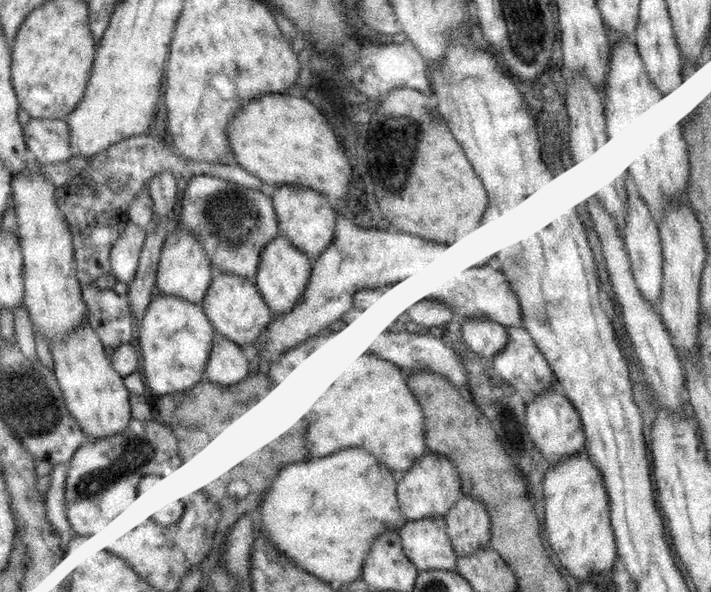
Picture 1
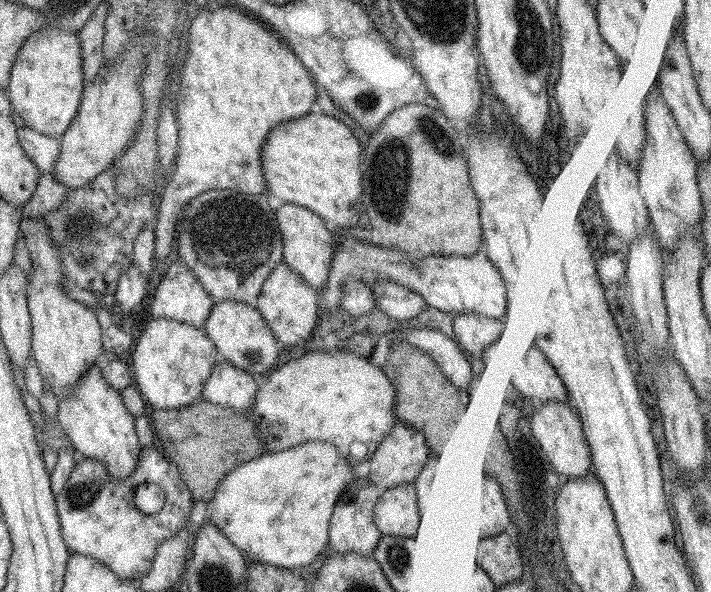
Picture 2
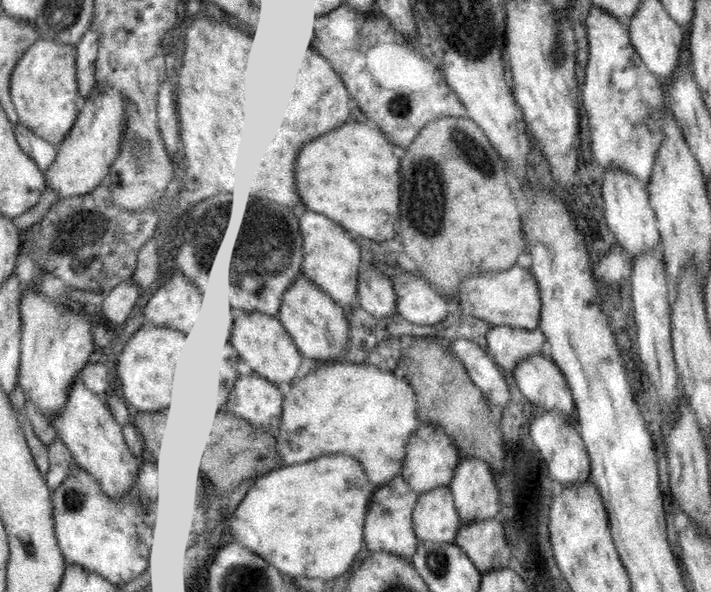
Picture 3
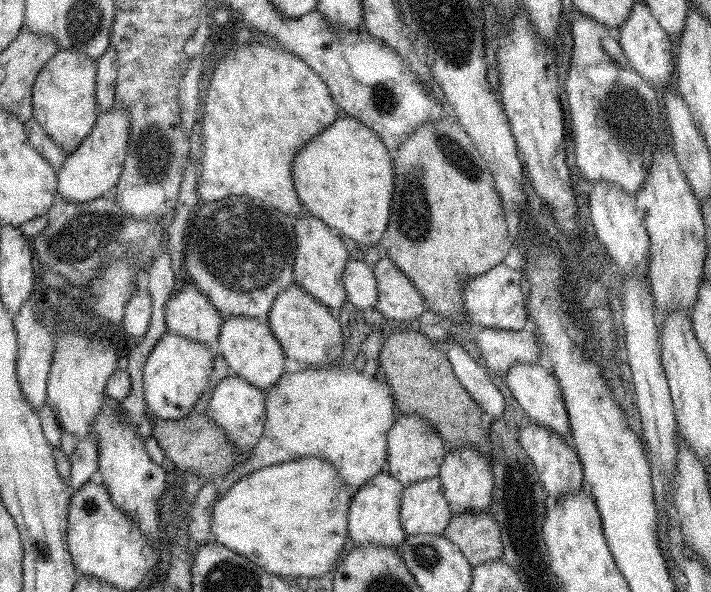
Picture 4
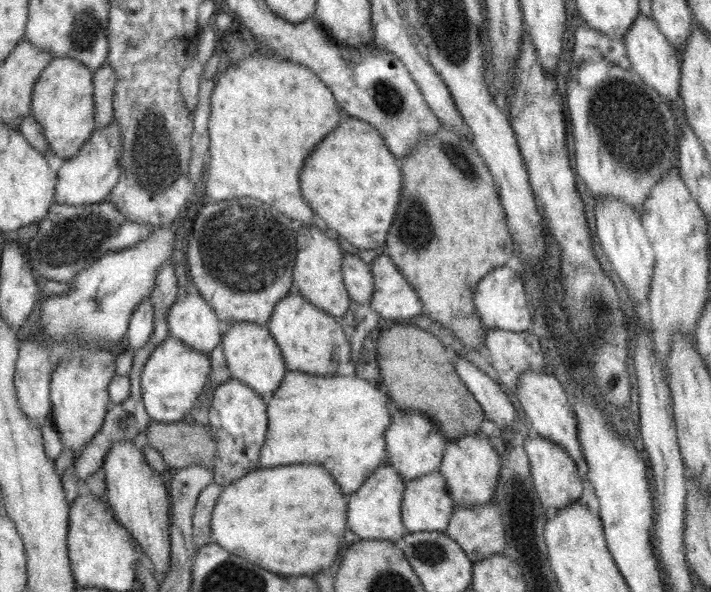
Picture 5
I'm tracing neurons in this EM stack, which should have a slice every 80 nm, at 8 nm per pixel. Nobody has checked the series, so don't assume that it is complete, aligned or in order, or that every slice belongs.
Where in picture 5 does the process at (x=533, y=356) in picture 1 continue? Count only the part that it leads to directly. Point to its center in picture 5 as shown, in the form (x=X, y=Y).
(x=539, y=393)

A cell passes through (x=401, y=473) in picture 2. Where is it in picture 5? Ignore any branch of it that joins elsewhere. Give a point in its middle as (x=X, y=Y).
(x=414, y=448)

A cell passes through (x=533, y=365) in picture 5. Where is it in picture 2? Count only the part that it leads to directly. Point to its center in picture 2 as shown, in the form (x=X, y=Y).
(x=474, y=332)

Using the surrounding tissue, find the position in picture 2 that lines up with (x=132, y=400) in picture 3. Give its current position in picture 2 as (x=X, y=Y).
(x=147, y=401)

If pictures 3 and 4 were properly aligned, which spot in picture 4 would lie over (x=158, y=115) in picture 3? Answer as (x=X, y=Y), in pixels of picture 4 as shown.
(x=177, y=118)

